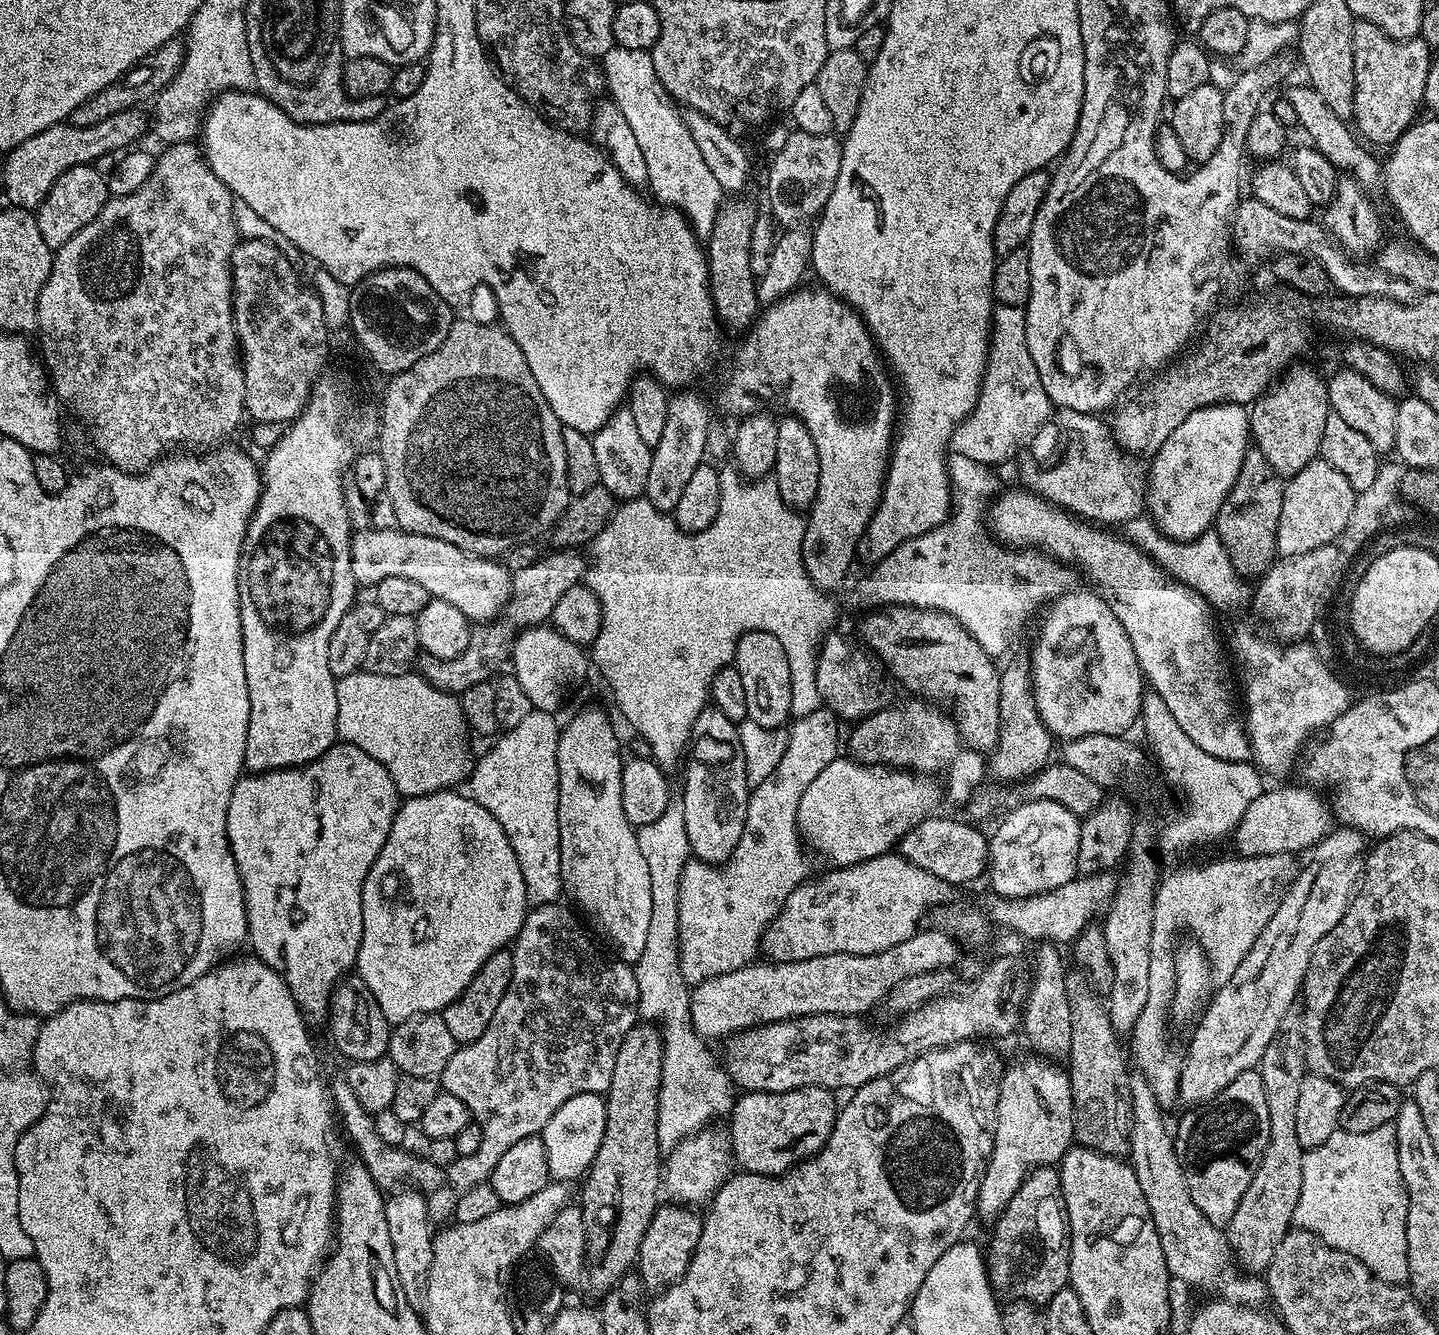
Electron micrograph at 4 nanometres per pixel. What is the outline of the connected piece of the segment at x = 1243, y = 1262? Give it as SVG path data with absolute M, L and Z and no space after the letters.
M1283 1038L1272 1040L1266 1047L1266 1052L1262 1054L1258 1071L1262 1078L1262 1086L1266 1086L1266 1107L1270 1109L1270 1138L1262 1162L1246 1194L1242 1194L1238 1210L1234 1210L1234 1218L1226 1225L1228 1245L1232 1247L1235 1263L1248 1274L1267 1273L1278 1246L1282 1246L1282 1238L1286 1238L1286 1234L1293 1227L1292 1219L1298 1206L1298 1198L1302 1194L1306 1151L1298 1142L1298 1094L1302 1094L1302 1081L1306 1075L1303 1047L1299 1043L1291 1044Z

